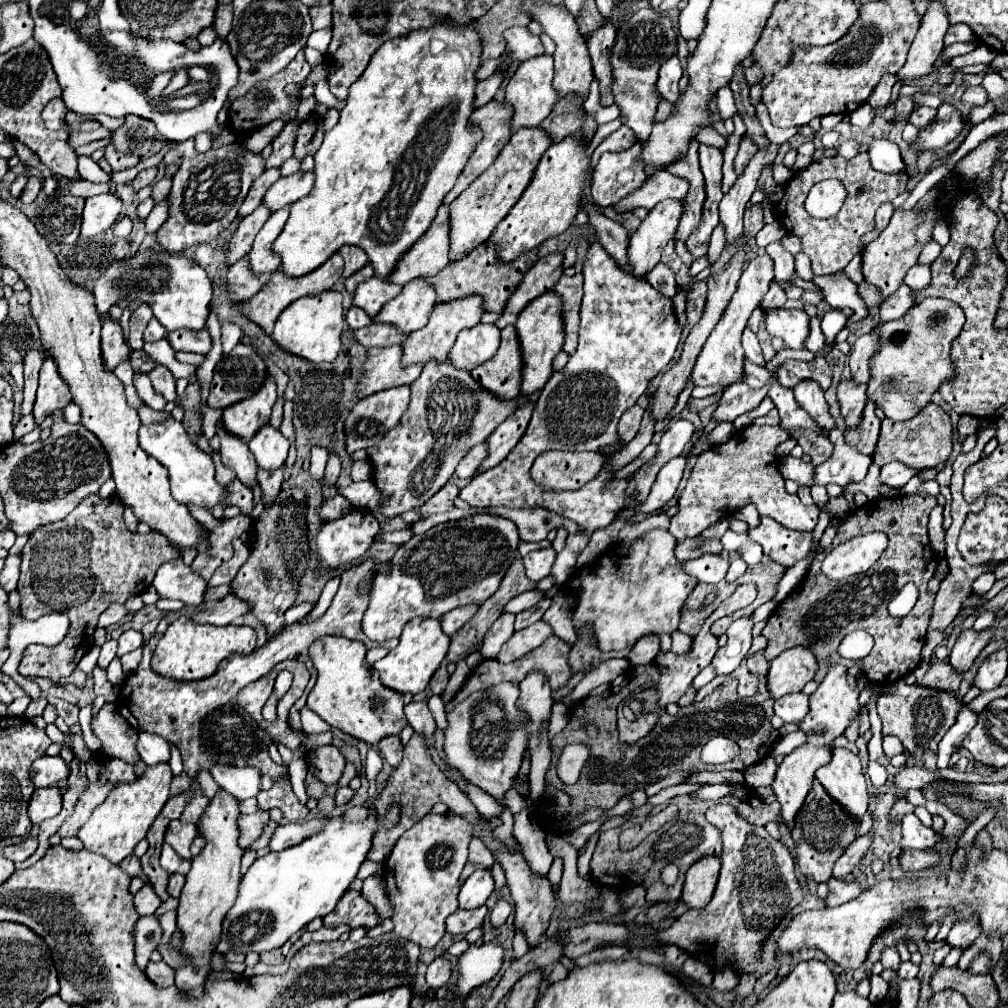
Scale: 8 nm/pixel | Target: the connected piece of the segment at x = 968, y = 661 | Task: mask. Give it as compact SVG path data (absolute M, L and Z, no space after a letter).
M1000 608L998 612L996 612L996 616L994 616L994 626L992 628L988 628L988 632L984 632L984 630L974 630L974 628L966 628L966 630L962 630L960 632L960 636L958 636L958 640L956 640L956 644L954 644L954 648L952 648L952 652L950 652L950 664L956 668L956 670L960 670L960 672L964 672L964 670L968 670L970 666L972 666L972 662L976 660L976 656L992 642L992 638L994 638L994 632L996 632L996 626L998 626L998 622L1004 618L1004 608Z

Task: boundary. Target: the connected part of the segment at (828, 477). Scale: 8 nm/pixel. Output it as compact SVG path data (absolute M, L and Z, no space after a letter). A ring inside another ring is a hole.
M834 428L832 432L828 432L830 442L834 444L834 454L832 458L828 458L824 464L814 468L814 484L840 484L846 486L854 480L862 480L868 472L868 466L872 464L872 458L856 452L854 448L850 448L848 444L844 444L844 436L842 430Z

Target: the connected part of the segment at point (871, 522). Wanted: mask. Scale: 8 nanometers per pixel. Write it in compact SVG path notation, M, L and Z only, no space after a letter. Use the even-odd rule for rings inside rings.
M918 492L912 496L876 498L856 510L850 510L848 518L840 526L832 544L838 546L840 542L848 542L854 536L872 530L882 530L888 534L890 540L888 548L882 552L880 560L868 572L838 582L828 580L820 572L822 558L828 554L828 550L818 554L804 580L796 586L798 592L794 592L782 604L778 604L778 608L766 622L766 628L762 630L762 634L768 638L768 648L764 650L766 660L776 658L780 652L792 646L810 648L818 662L818 672L814 676L814 682L818 684L824 680L828 668L834 664L842 664L846 668L858 666L870 682L884 686L894 684L906 674L914 672L914 668L920 664L922 638L928 632L934 604L934 596L926 590L926 584L934 576L938 566L938 560L930 548L926 532L928 514L934 506L936 506L934 496ZM908 582L920 584L920 598L908 616L894 618L888 614L888 604L898 594L898 590ZM854 630L866 630L868 634L874 636L874 648L862 660L846 660L838 654L840 640Z

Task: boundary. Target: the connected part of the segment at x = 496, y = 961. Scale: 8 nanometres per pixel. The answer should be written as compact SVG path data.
M496 942L472 946L458 960L458 996L466 998L472 988L488 982L502 966L502 948Z

